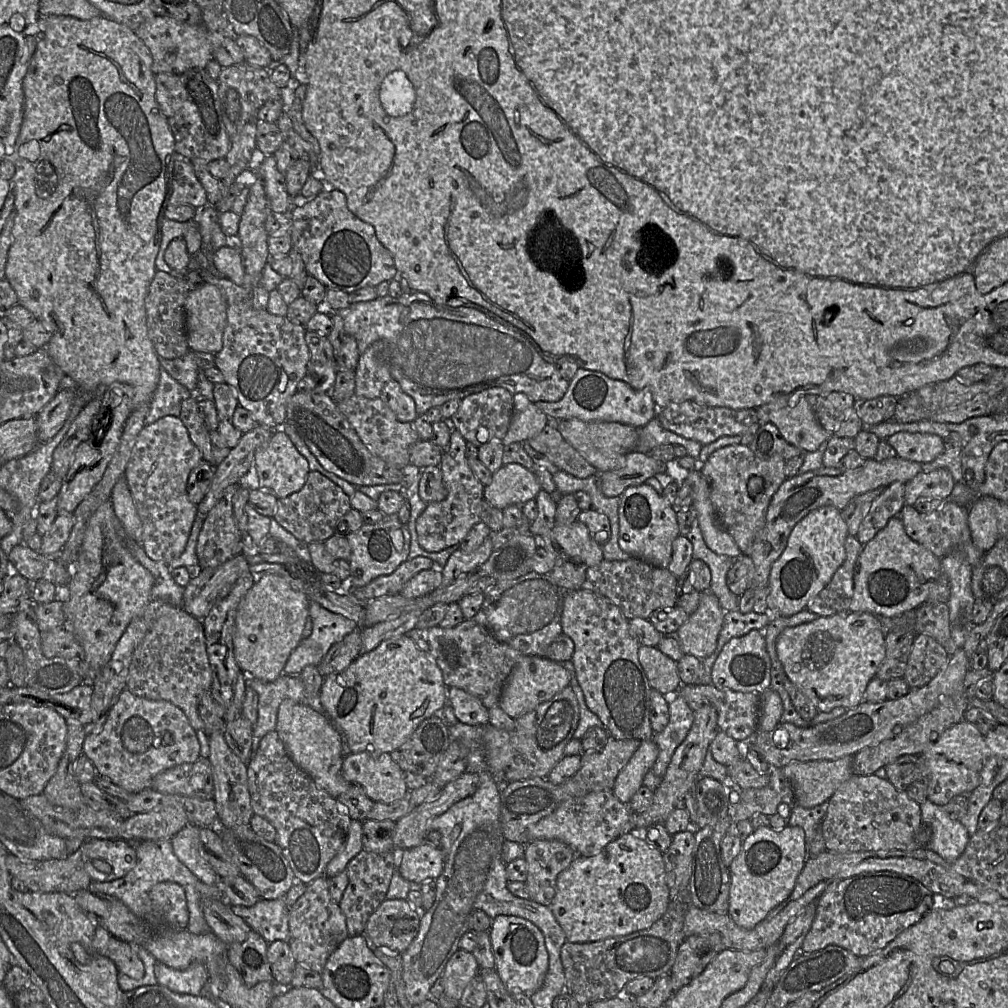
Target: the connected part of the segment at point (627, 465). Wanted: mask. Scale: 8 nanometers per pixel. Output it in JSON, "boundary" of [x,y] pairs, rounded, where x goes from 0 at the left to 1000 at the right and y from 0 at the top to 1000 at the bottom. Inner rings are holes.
{"boundary":[[[628,447],[621,451],[615,464],[593,469],[591,473],[597,489],[607,494],[616,493],[622,484],[639,480],[654,469],[660,469],[659,461],[645,450]]]}

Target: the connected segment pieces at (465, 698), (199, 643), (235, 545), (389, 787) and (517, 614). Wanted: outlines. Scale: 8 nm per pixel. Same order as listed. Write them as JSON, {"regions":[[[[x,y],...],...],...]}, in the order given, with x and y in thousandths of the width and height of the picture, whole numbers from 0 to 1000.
{"regions":[[[[445,683],[444,696],[447,697],[455,716],[466,720],[485,717],[485,703],[470,689],[456,683]]],[[[163,598],[154,615],[133,647],[128,663],[126,684],[133,689],[148,694],[163,694],[178,701],[189,720],[202,725],[196,705],[199,690],[209,686],[211,677],[204,643],[200,615],[187,609],[180,601]]],[[[237,481],[227,482],[202,516],[194,541],[199,565],[217,562],[241,549],[241,534],[231,509],[231,492]]],[[[348,747],[341,753],[340,769],[348,778],[357,779],[371,796],[388,798],[406,790],[402,766],[387,747],[375,752],[364,747]]],[[[527,566],[510,575],[496,576],[482,585],[477,603],[468,615],[519,650],[540,652],[548,637],[559,628],[557,613],[562,588],[547,569]]]]}

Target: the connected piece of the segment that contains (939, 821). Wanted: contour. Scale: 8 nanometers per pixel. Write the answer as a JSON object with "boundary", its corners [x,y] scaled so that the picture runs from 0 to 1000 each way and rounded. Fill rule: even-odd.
{"boundary":[[[919,793],[913,797],[915,817],[925,822],[925,829],[920,841],[944,855],[956,845],[962,828],[952,814],[945,814],[935,800]]]}

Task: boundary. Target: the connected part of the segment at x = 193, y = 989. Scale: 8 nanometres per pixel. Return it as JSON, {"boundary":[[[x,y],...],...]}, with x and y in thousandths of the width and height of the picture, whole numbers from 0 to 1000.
{"boundary":[[[155,954],[154,968],[158,977],[176,985],[191,988],[198,987],[206,973],[206,963],[198,954],[192,954],[183,962],[175,962]]]}

